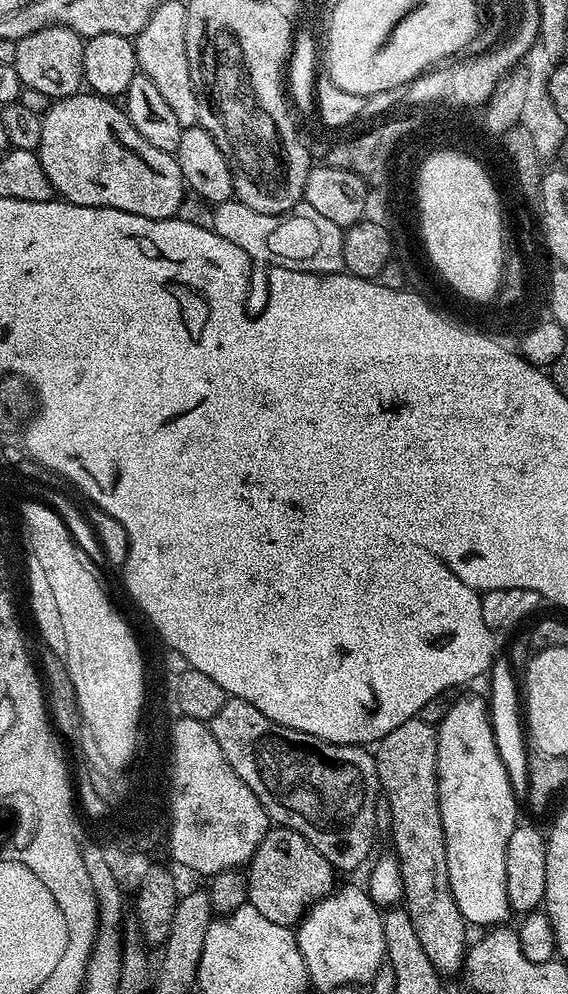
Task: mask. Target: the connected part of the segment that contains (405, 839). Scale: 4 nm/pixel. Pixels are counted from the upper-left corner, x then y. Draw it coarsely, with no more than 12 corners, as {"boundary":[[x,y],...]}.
{"boundary":[[436,728],[379,740],[403,907],[441,976],[463,969],[438,794]]}

